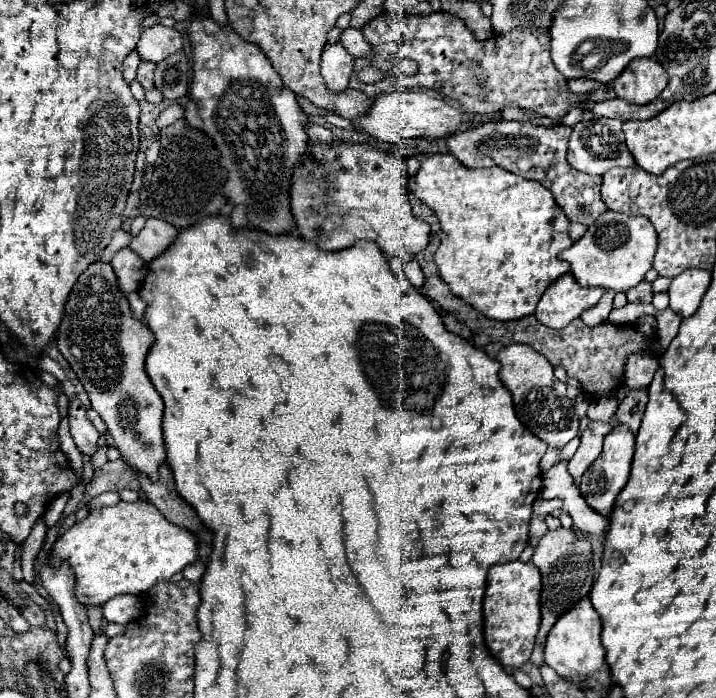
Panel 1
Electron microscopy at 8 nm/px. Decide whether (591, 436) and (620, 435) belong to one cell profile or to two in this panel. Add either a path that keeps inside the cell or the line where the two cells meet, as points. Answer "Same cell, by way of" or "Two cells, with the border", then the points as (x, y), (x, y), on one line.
Two cells, with the border (581, 478), (585, 470), (591, 466), (602, 452), (605, 436), (613, 428), (614, 422)

